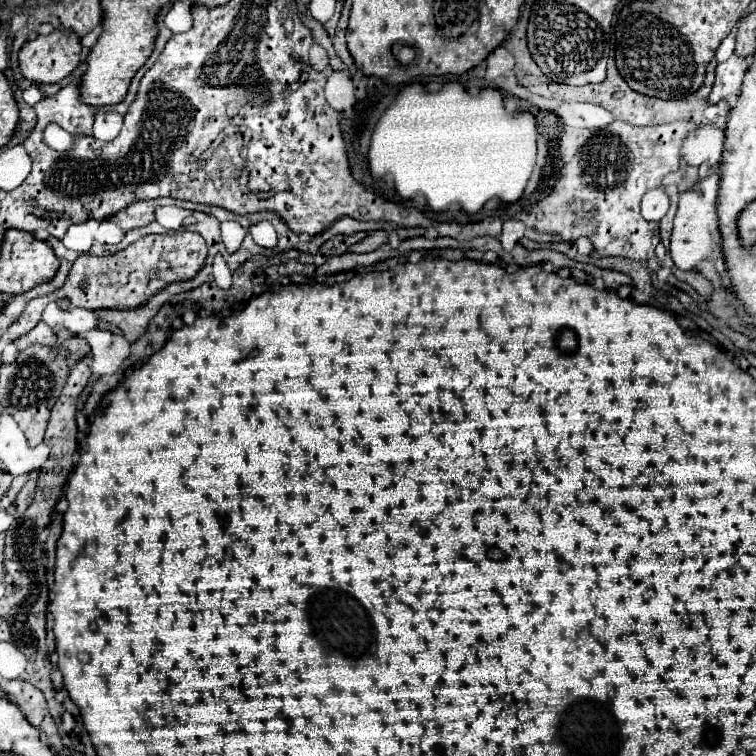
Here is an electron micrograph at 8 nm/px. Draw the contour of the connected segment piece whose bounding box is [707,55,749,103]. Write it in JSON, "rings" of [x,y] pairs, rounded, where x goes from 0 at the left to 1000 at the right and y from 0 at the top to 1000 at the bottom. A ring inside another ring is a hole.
{"rings":[[[967,73],[962,81],[951,83],[946,91],[946,110],[935,134],[951,136],[964,126],[978,126],[988,89],[991,83],[975,73]]]}

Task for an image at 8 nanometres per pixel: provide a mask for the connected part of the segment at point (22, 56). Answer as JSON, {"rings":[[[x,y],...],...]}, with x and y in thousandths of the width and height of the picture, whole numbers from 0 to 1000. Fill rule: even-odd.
{"rings":[[[70,38],[65,46],[52,46],[44,54],[36,54],[25,67],[25,89],[33,104],[46,110],[78,110],[91,102],[107,83],[110,60],[107,52],[91,38]]]}

